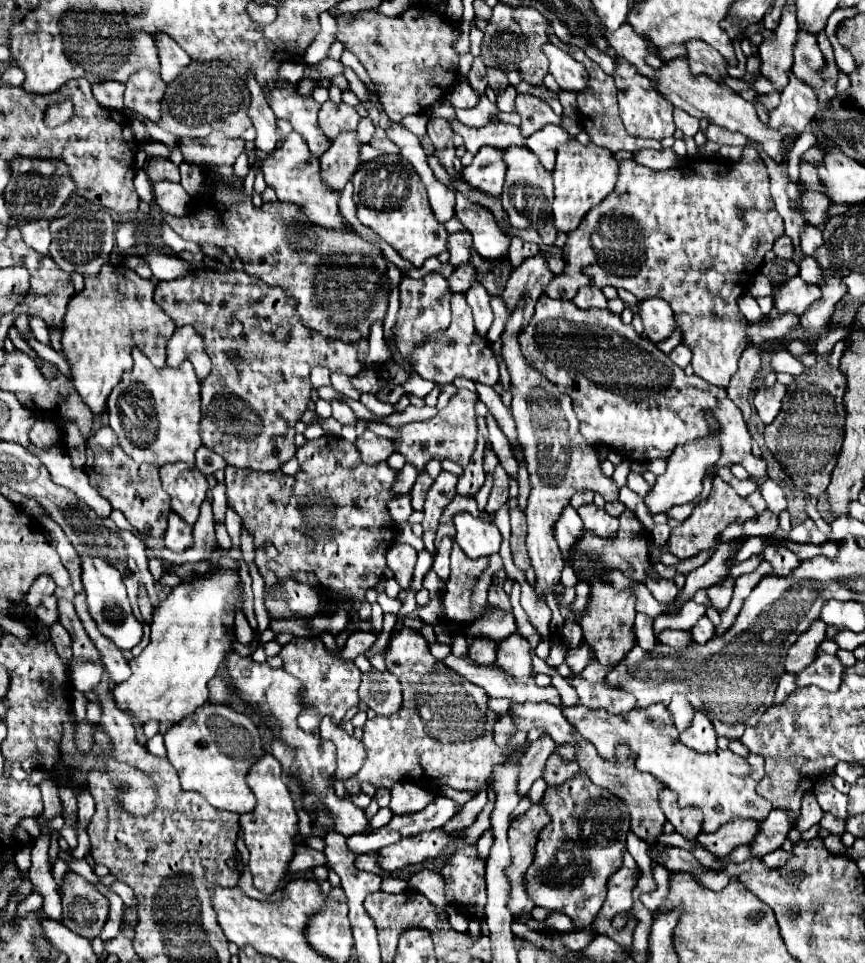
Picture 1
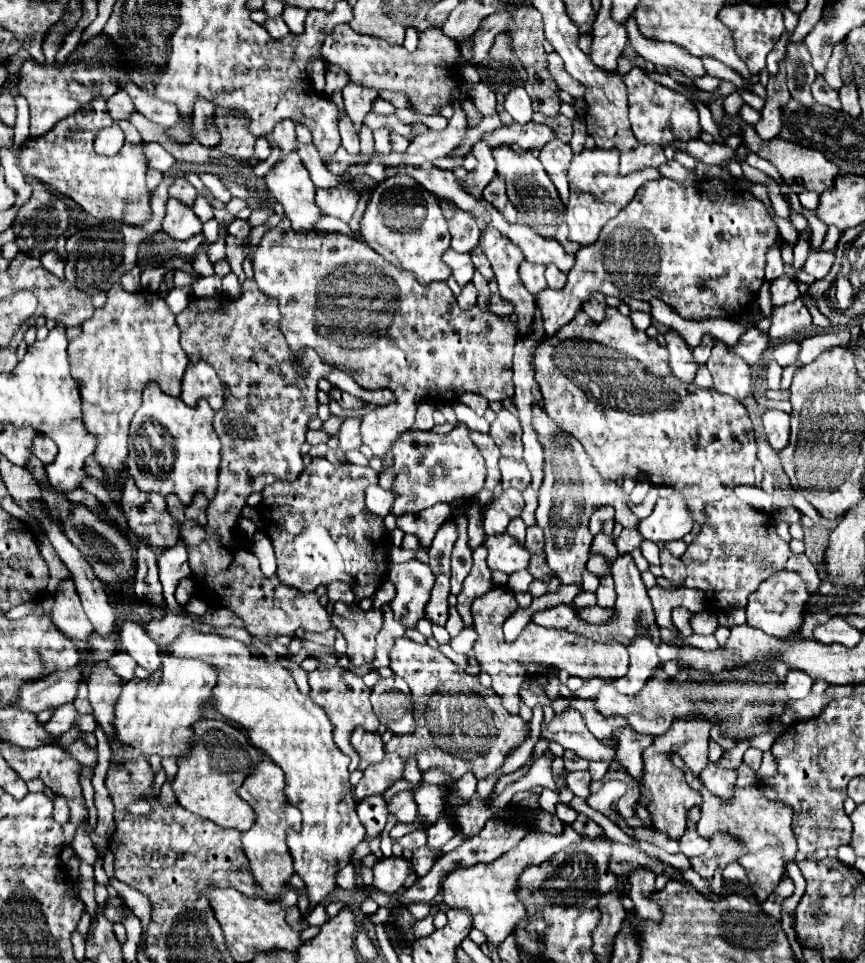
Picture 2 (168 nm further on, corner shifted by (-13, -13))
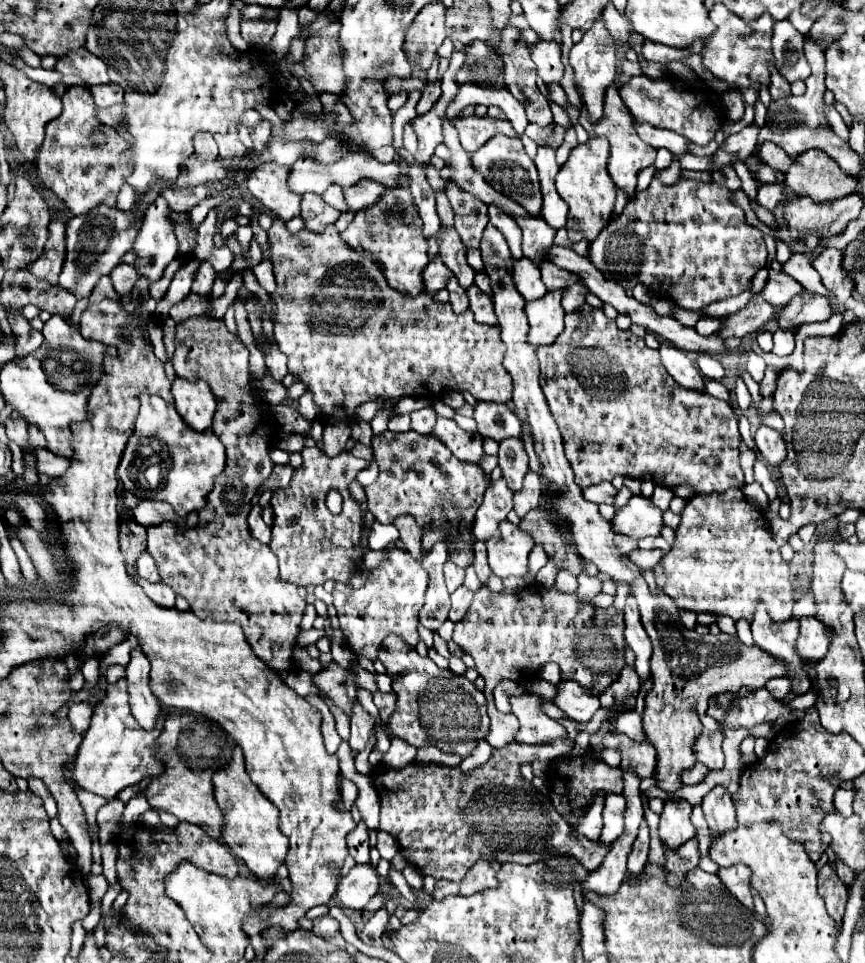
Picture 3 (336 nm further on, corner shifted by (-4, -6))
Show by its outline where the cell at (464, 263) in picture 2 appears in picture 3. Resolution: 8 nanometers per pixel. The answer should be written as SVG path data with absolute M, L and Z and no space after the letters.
M435 255L435 259L425 269L425 291L443 289L451 277L453 277L451 269L445 267L445 263L441 261L441 255Z

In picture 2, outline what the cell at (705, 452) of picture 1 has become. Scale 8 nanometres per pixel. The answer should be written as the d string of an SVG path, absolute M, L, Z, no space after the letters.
M680 492L670 494L668 498L658 498L654 512L638 522L638 532L644 540L652 542L670 542L682 540L692 532L692 514L686 510L686 502Z

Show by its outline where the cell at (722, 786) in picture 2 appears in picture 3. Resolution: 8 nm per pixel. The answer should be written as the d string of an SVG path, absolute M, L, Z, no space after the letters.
M713 787L701 801L705 819L709 823L711 837L723 835L723 831L735 829L737 819L735 819L735 803L731 793L725 787Z

